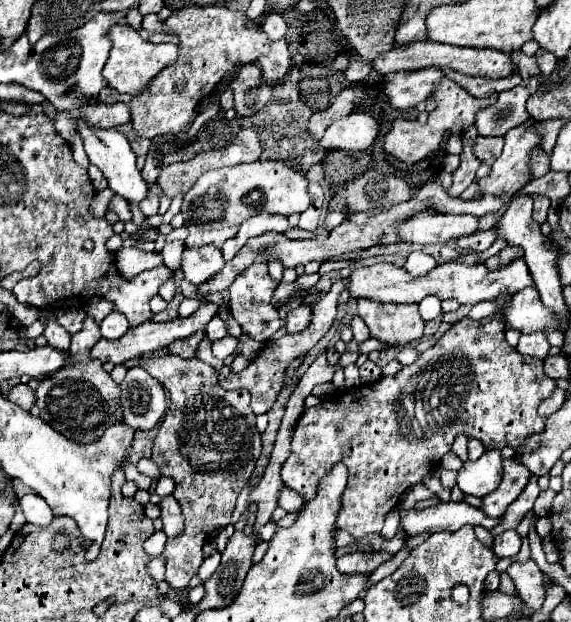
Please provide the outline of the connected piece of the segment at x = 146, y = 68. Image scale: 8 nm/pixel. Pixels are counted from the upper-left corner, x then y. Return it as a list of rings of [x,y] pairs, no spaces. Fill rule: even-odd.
[[[116,25],[110,27],[108,31],[108,39],[112,41],[112,49],[110,49],[110,57],[104,65],[102,75],[106,77],[108,85],[112,89],[116,89],[118,93],[130,93],[136,95],[142,91],[142,87],[166,65],[174,63],[178,57],[178,47],[172,43],[152,43],[146,41],[138,35],[136,29],[132,29],[130,25]]]

